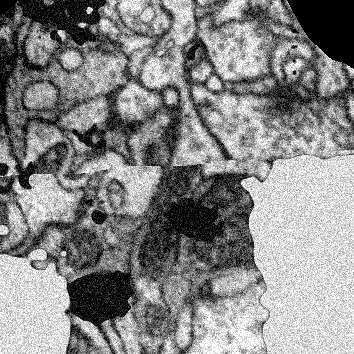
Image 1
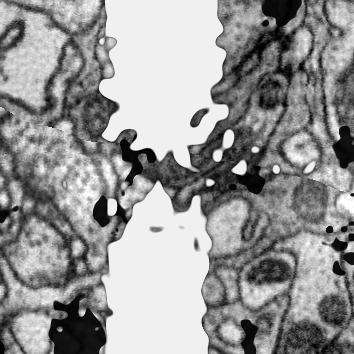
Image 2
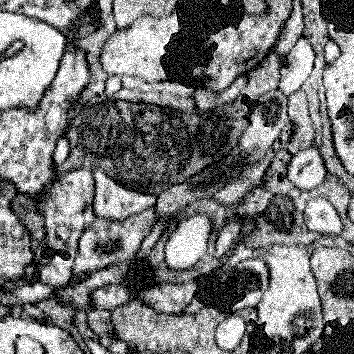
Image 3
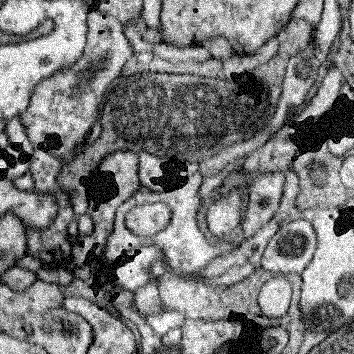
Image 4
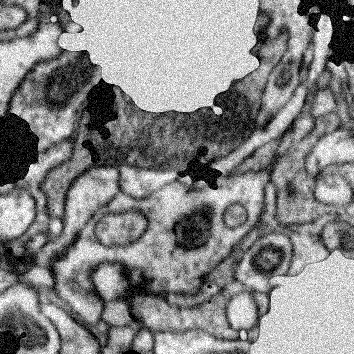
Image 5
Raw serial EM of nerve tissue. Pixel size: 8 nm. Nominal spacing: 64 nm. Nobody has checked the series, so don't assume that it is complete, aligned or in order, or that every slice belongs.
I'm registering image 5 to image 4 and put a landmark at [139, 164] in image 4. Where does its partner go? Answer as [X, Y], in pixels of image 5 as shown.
[113, 173]

